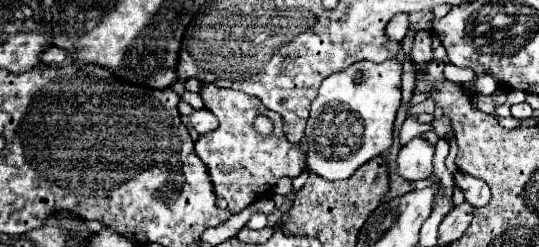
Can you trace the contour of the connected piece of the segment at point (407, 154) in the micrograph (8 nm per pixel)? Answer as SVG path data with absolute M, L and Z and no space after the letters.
M417 136L409 144L405 144L399 152L397 166L403 178L407 180L421 180L433 174L433 156L435 146L427 142L427 138Z

